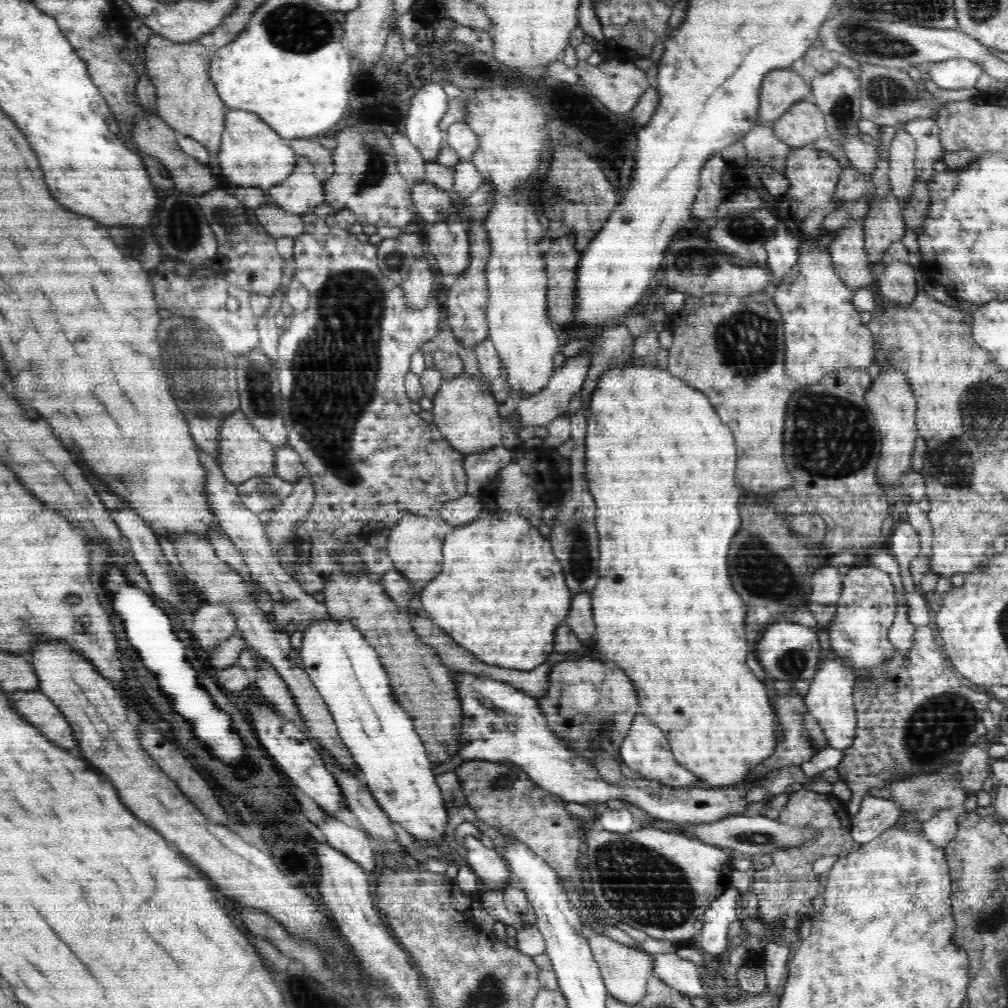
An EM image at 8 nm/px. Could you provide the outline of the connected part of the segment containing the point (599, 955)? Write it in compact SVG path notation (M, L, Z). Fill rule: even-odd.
M600 933L592 935L588 942L610 996L624 1004L639 1004L640 1000L646 997L647 981L654 976L652 953L630 948Z

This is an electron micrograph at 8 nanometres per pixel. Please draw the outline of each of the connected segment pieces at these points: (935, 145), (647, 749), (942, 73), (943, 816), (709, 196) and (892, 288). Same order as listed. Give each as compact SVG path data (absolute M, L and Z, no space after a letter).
M935 118L914 119L902 124L916 143L915 169L917 177L926 183L933 178L934 163L943 160L945 148L941 145L939 126Z
M636 716L632 720L632 724L622 740L622 746L620 746L621 761L631 768L632 770L639 772L640 775L645 776L646 779L652 781L660 781L664 785L674 786L674 788L690 788L700 782L699 776L686 770L678 761L674 758L673 752L670 746L668 746L667 740L662 740L664 732L658 730L658 727L654 722L650 722L646 716Z
M965 59L946 60L928 68L933 86L940 90L973 88L984 72L980 64Z
M940 808L928 821L922 822L921 834L938 848L945 849L957 831L957 816L958 810Z
M721 154L712 156L705 167L699 172L700 188L693 200L692 216L700 220L714 220L718 205L726 194L722 192L722 175L729 166Z
M887 252L880 262L885 268L884 272L876 278L874 289L879 290L882 296L886 296L886 300L889 300L892 305L912 304L919 292L914 279L916 269L909 263L893 259Z

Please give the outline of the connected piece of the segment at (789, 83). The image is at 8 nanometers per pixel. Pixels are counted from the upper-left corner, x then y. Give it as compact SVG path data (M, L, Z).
M774 69L770 71L762 82L759 101L760 122L769 124L778 120L794 102L800 101L802 96L812 92L806 82L792 70Z

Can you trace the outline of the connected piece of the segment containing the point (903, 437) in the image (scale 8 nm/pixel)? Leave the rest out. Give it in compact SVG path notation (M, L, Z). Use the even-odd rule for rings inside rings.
M894 368L894 370L882 372L880 378L871 385L872 388L868 388L866 392L866 402L875 418L877 436L881 441L876 480L884 485L887 491L890 490L890 486L900 487L904 474L911 471L912 452L918 438L915 422L917 402L913 389L910 388L905 373L901 372L901 369Z

